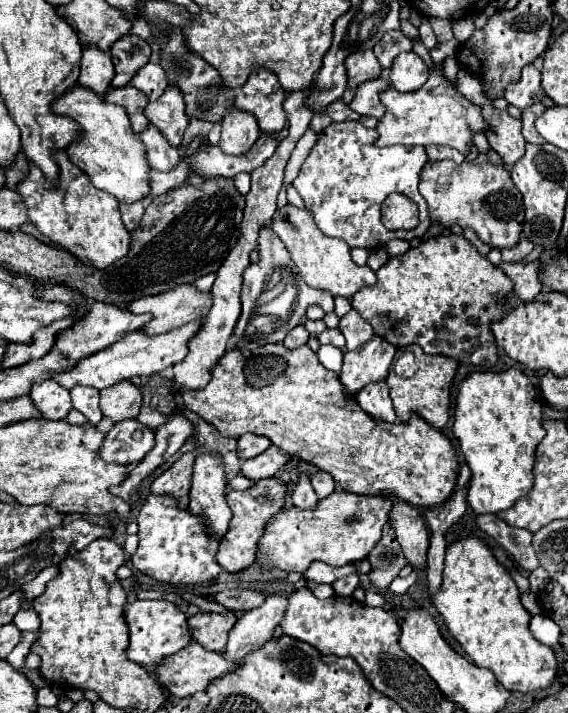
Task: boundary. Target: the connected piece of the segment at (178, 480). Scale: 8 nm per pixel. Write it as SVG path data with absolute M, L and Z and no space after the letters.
M192 451L180 455L168 469L164 469L150 485L150 491L156 495L174 495L180 507L188 507L188 491L190 491L190 477L192 477Z

